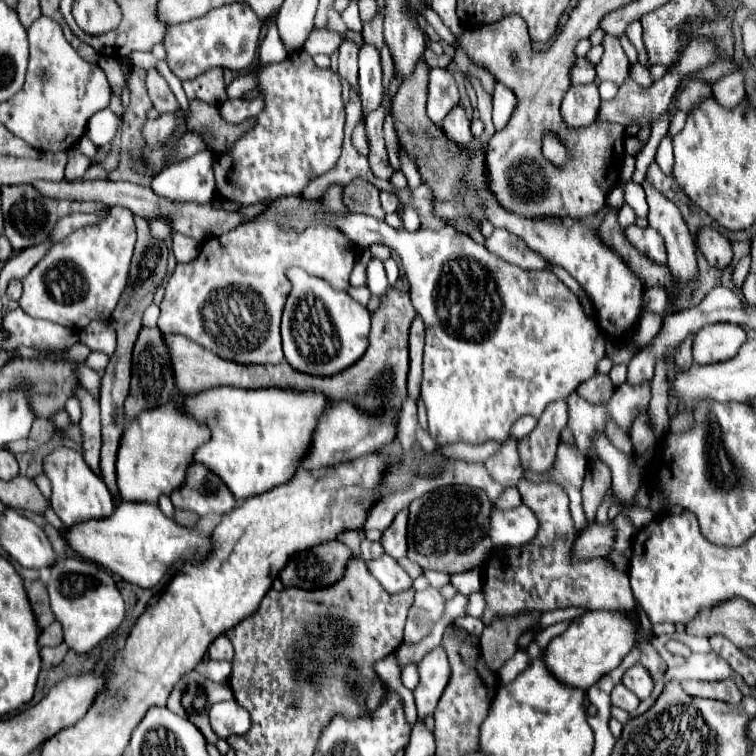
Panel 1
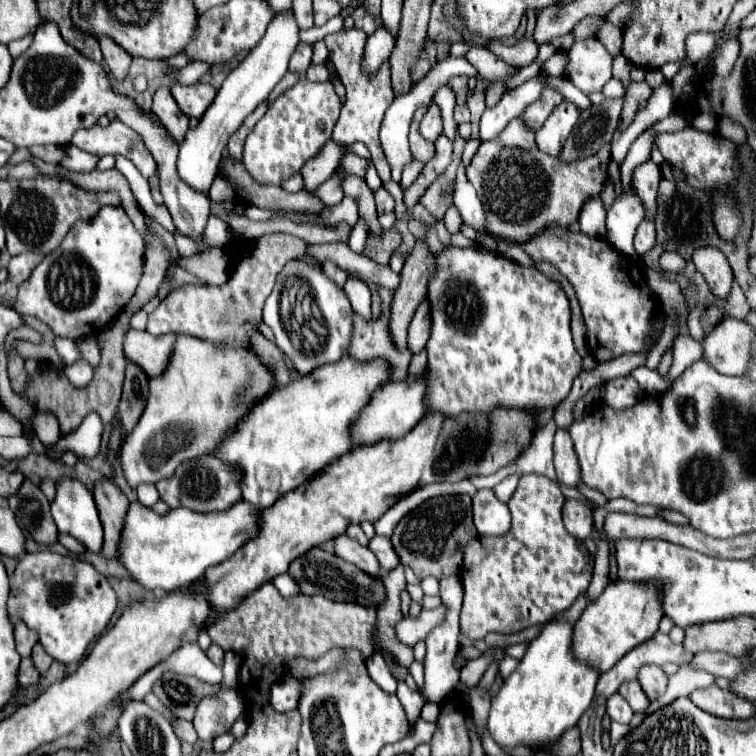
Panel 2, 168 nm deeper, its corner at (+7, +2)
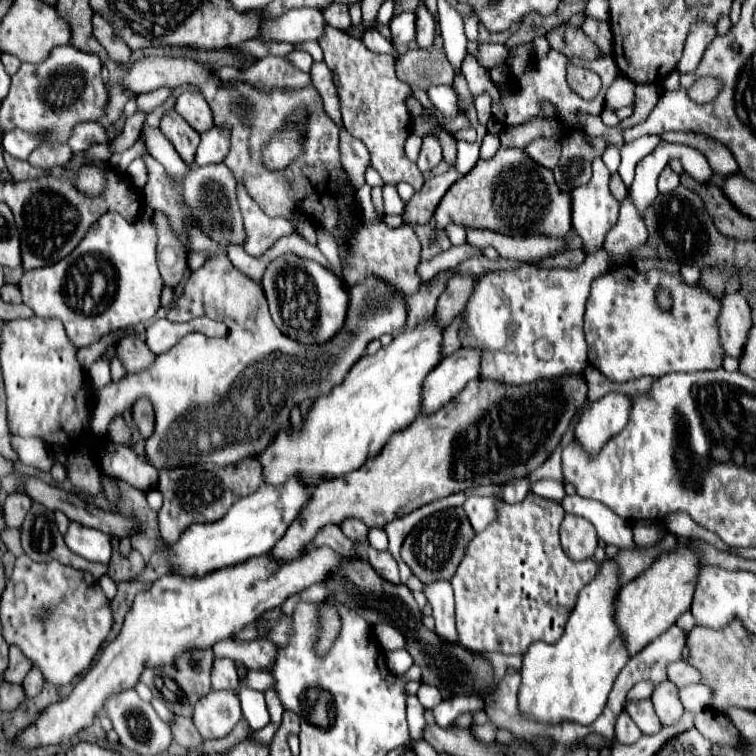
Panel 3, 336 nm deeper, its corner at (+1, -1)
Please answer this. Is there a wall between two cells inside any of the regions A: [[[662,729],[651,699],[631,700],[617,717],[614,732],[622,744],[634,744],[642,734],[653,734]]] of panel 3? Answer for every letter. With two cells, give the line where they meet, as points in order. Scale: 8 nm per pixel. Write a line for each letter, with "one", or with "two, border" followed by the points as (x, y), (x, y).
A: two, border (624, 708), (632, 721), (642, 733)

